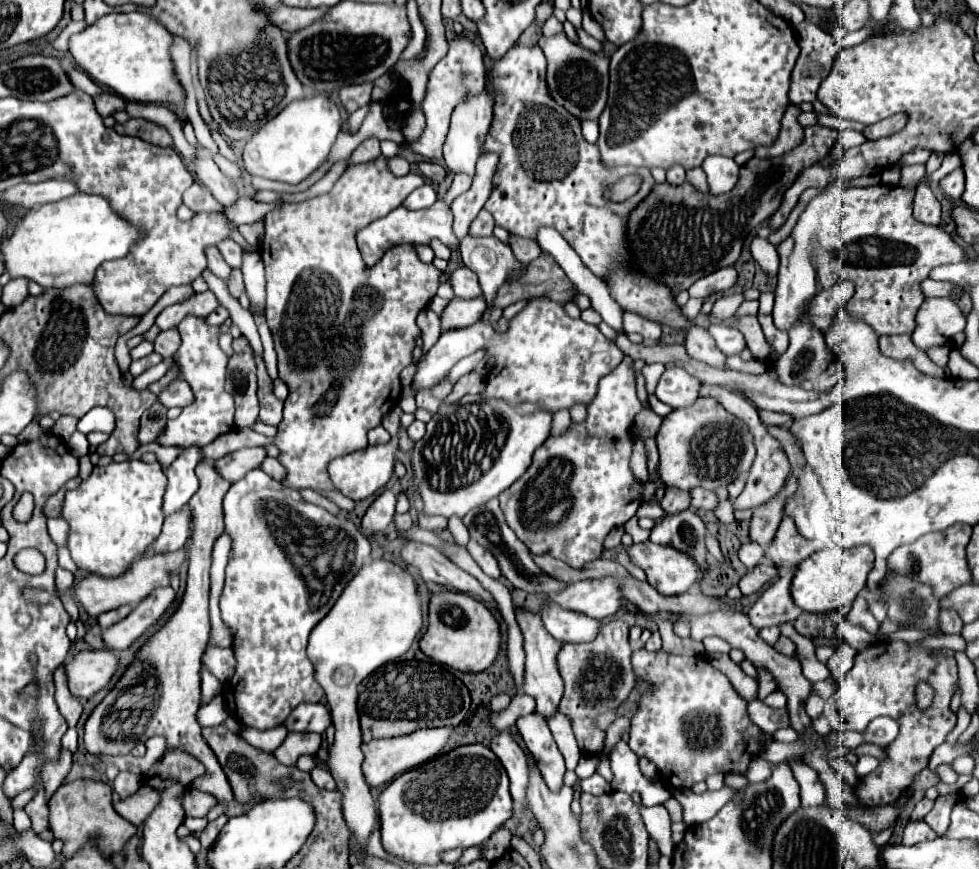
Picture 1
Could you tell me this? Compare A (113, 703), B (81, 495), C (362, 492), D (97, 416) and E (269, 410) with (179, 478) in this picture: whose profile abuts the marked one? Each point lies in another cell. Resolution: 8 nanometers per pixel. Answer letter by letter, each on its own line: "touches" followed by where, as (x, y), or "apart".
A: touches (198, 482)
B: touches (164, 493)
C: apart
D: apart
E: apart

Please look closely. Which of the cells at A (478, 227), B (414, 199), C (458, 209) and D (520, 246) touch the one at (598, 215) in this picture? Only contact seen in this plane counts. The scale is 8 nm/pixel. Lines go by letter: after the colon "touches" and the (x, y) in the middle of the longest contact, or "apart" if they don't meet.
A: touches (492, 216)
B: apart
C: touches (492, 175)
D: touches (523, 237)

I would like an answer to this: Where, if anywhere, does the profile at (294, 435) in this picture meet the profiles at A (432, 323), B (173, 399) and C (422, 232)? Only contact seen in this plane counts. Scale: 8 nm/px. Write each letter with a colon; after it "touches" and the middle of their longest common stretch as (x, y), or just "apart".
A: touches (417, 323)
B: apart
C: touches (387, 249)

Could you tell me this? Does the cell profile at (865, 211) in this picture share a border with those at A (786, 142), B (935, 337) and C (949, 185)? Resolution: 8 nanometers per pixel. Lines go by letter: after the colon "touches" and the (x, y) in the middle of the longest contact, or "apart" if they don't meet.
A: apart
B: touches (916, 314)
C: apart

